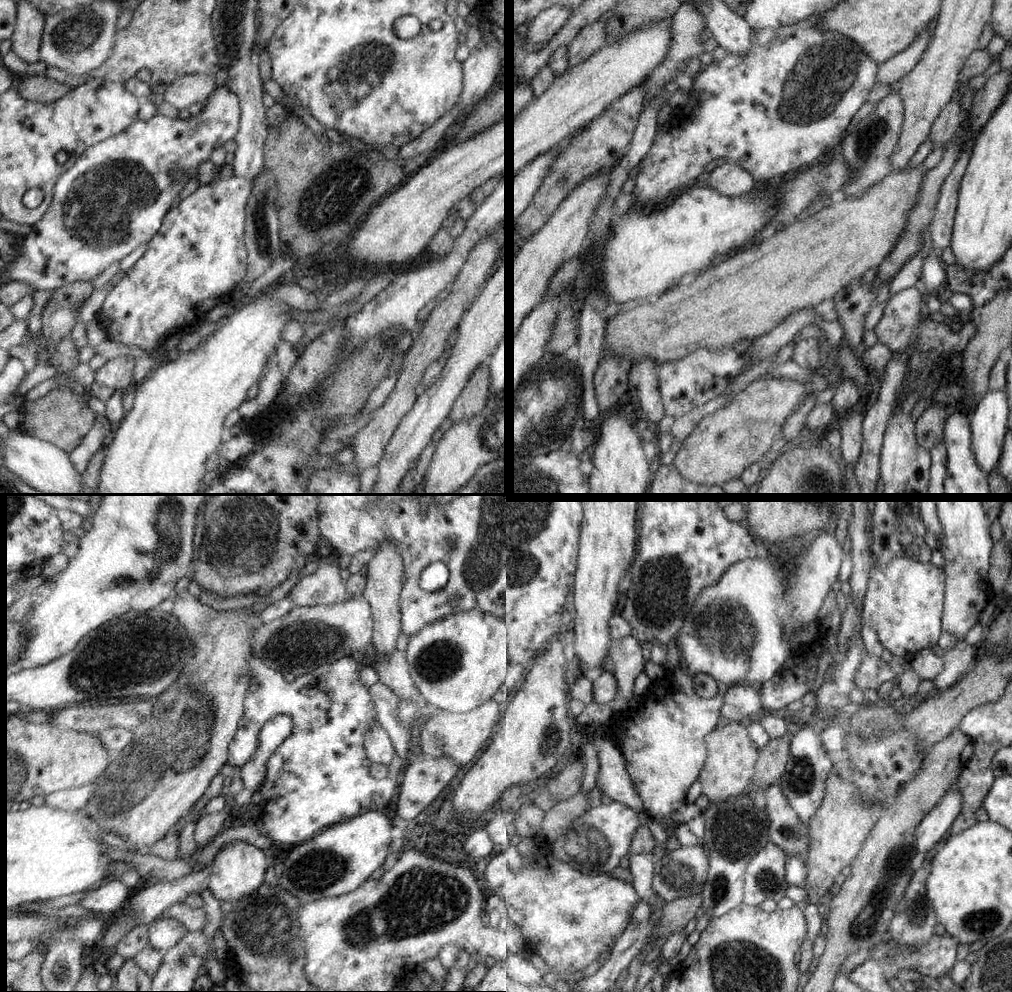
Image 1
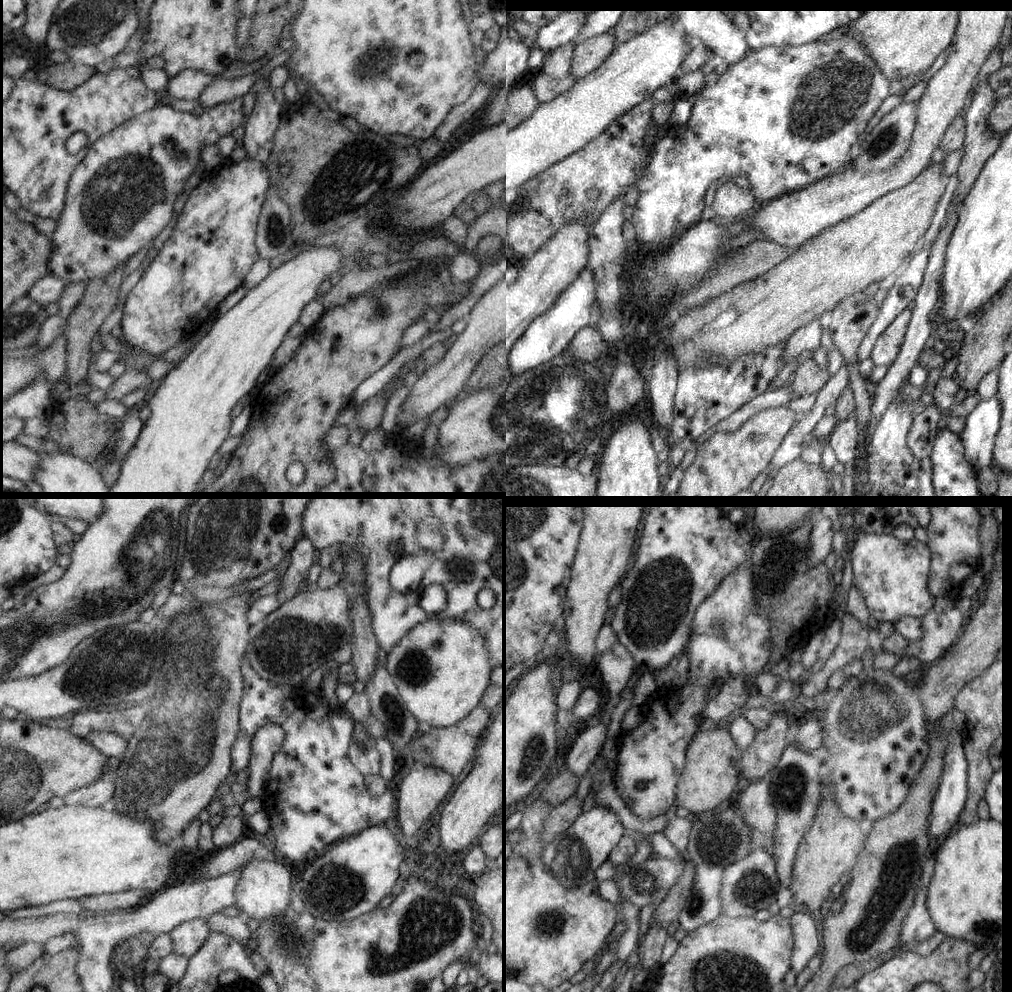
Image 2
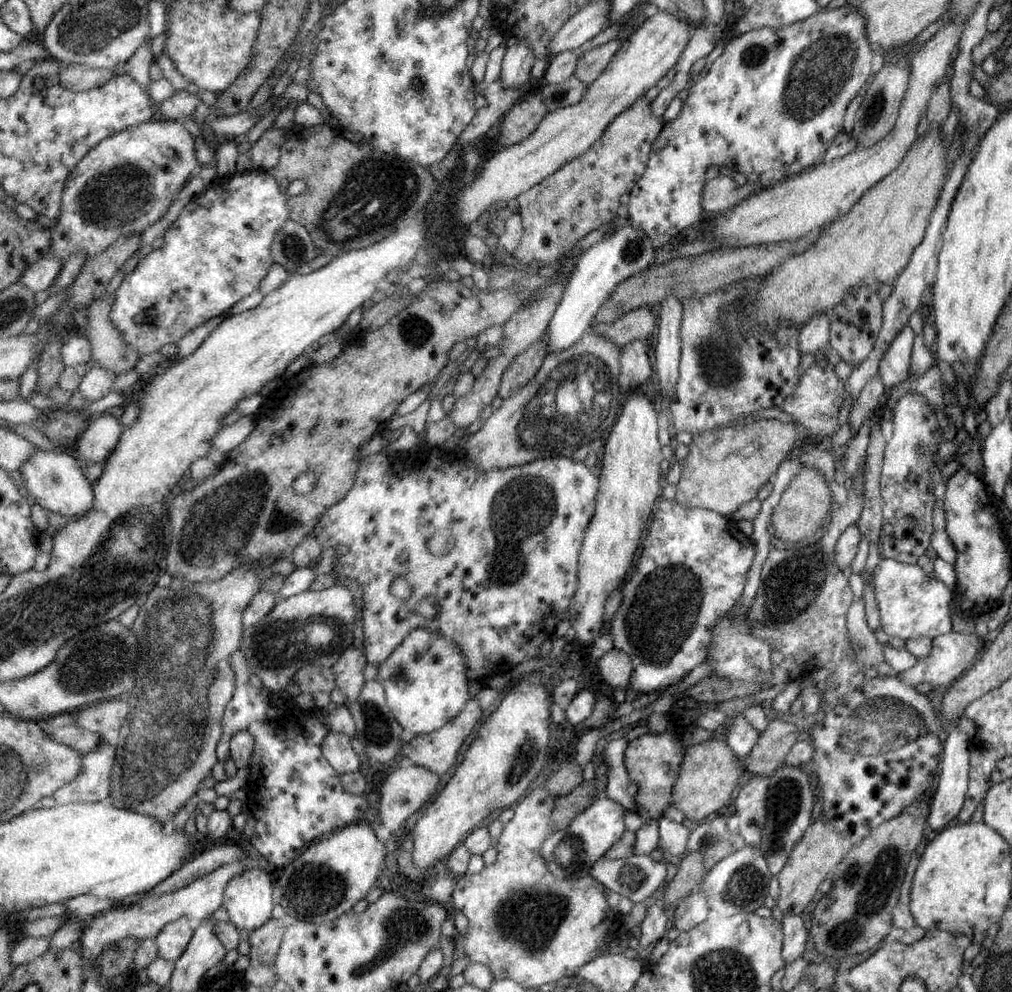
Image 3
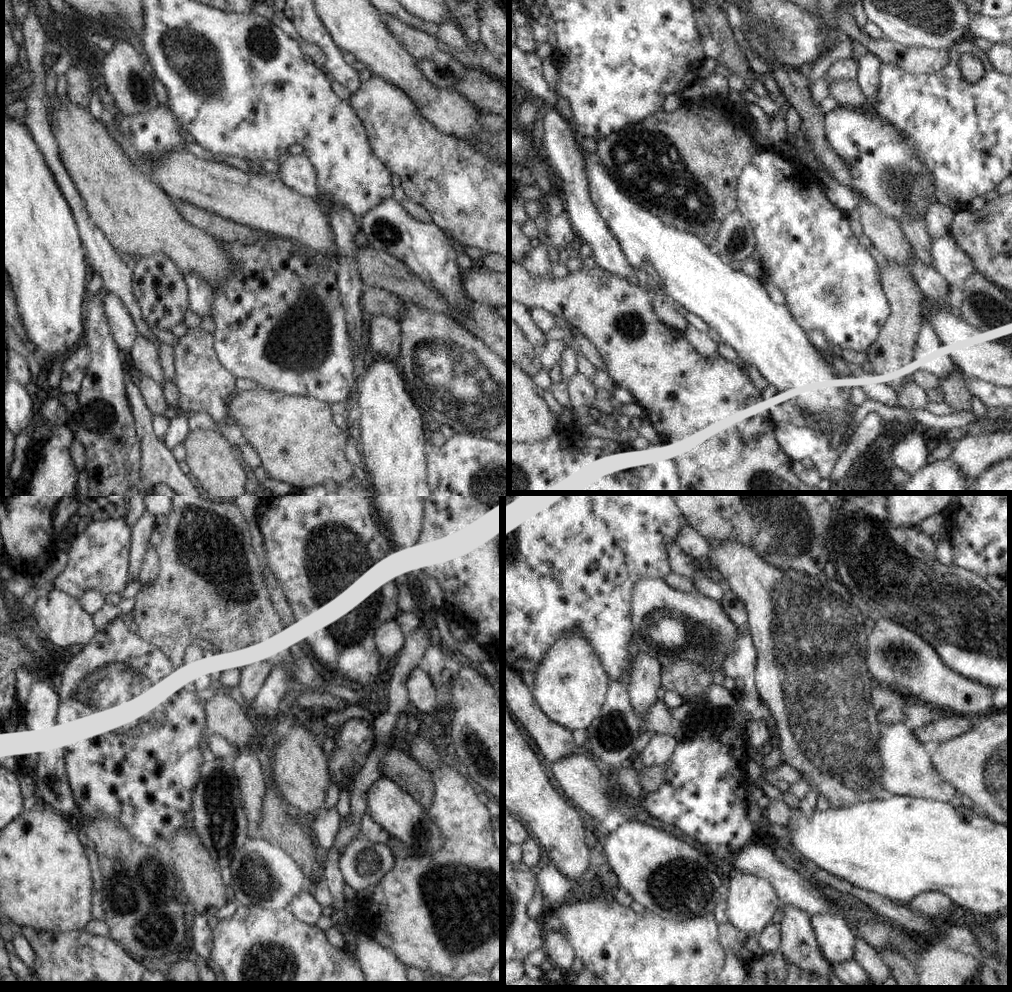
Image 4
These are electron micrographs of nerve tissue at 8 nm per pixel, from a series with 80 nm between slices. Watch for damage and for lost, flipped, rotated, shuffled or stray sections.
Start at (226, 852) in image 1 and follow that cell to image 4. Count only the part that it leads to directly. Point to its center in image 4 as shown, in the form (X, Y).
(750, 904)

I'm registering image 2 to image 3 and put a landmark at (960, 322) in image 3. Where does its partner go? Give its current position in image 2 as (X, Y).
(958, 304)

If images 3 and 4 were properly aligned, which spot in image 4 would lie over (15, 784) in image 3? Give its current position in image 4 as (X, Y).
(987, 782)

